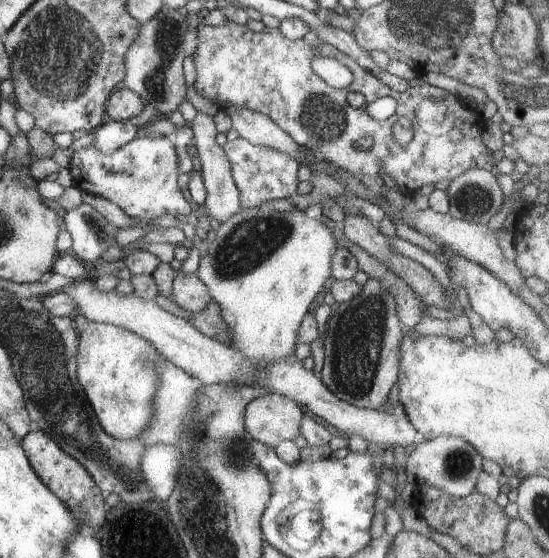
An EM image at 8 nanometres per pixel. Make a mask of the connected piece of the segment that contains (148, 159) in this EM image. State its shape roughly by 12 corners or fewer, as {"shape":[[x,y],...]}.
{"shape":[[173,137],[94,146],[69,162],[80,191],[130,218],[193,219]]}

